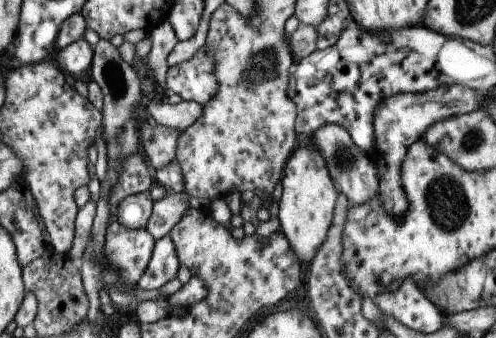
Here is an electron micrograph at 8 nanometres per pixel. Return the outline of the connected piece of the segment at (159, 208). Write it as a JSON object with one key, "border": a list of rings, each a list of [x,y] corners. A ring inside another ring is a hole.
{"border":[[[183,192],[168,193],[162,200],[154,201],[145,230],[154,240],[169,234],[172,226],[180,221],[182,214],[195,202]]]}

